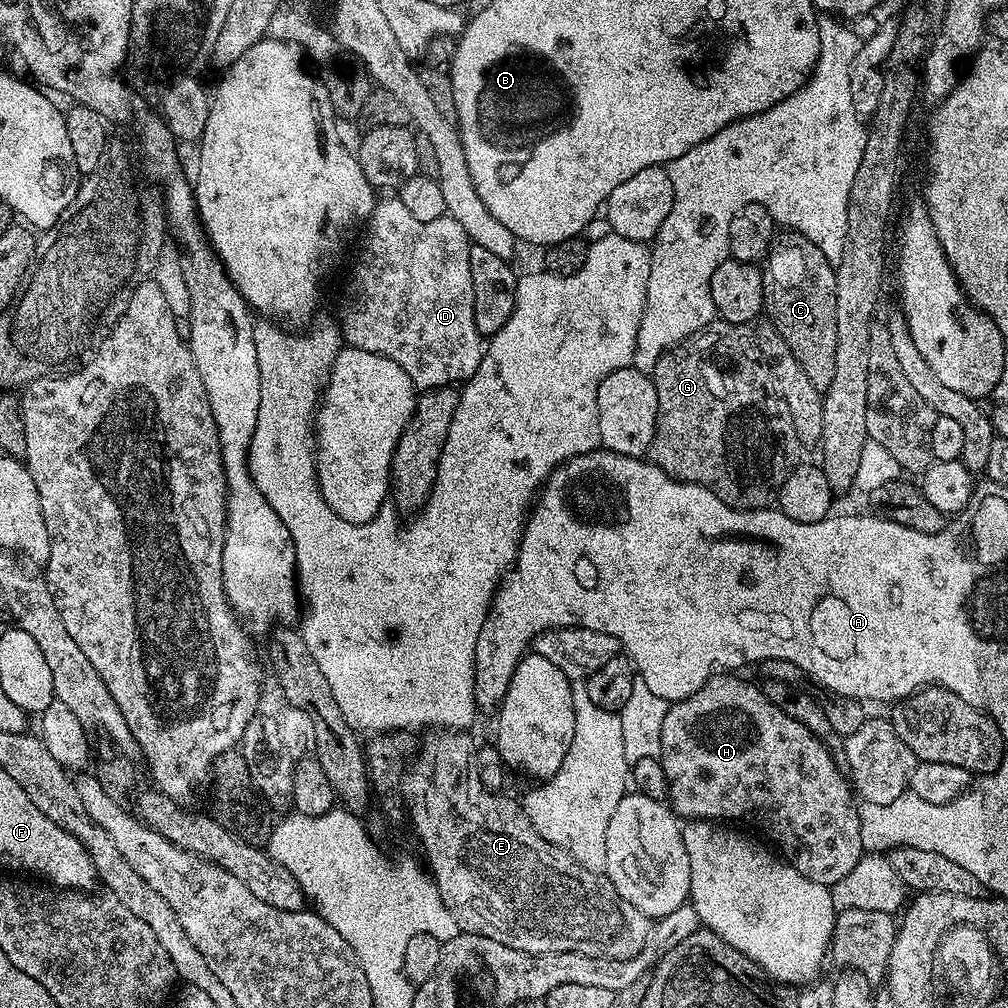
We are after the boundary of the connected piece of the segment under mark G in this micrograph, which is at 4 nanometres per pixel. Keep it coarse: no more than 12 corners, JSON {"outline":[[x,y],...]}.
{"outline":[[748,324],[658,358],[652,463],[769,507],[794,422]]}

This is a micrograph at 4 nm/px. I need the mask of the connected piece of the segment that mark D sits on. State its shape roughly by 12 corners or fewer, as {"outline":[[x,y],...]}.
{"outline":[[380,198],[338,321],[420,390],[484,360],[462,222]]}

